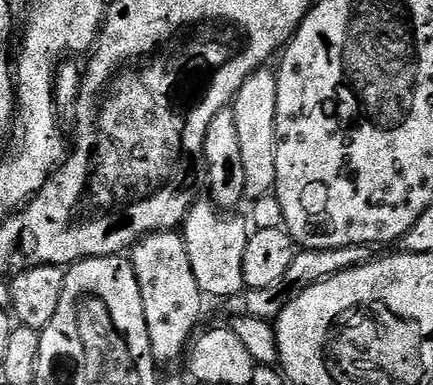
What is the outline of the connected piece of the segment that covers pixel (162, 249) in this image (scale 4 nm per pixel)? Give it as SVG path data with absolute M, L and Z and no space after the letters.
M157 231L155 235L144 236L131 248L130 262L142 293L142 309L146 313L146 333L150 333L152 356L157 364L172 363L189 350L206 302L194 277L194 269L190 269L186 245L176 231Z

